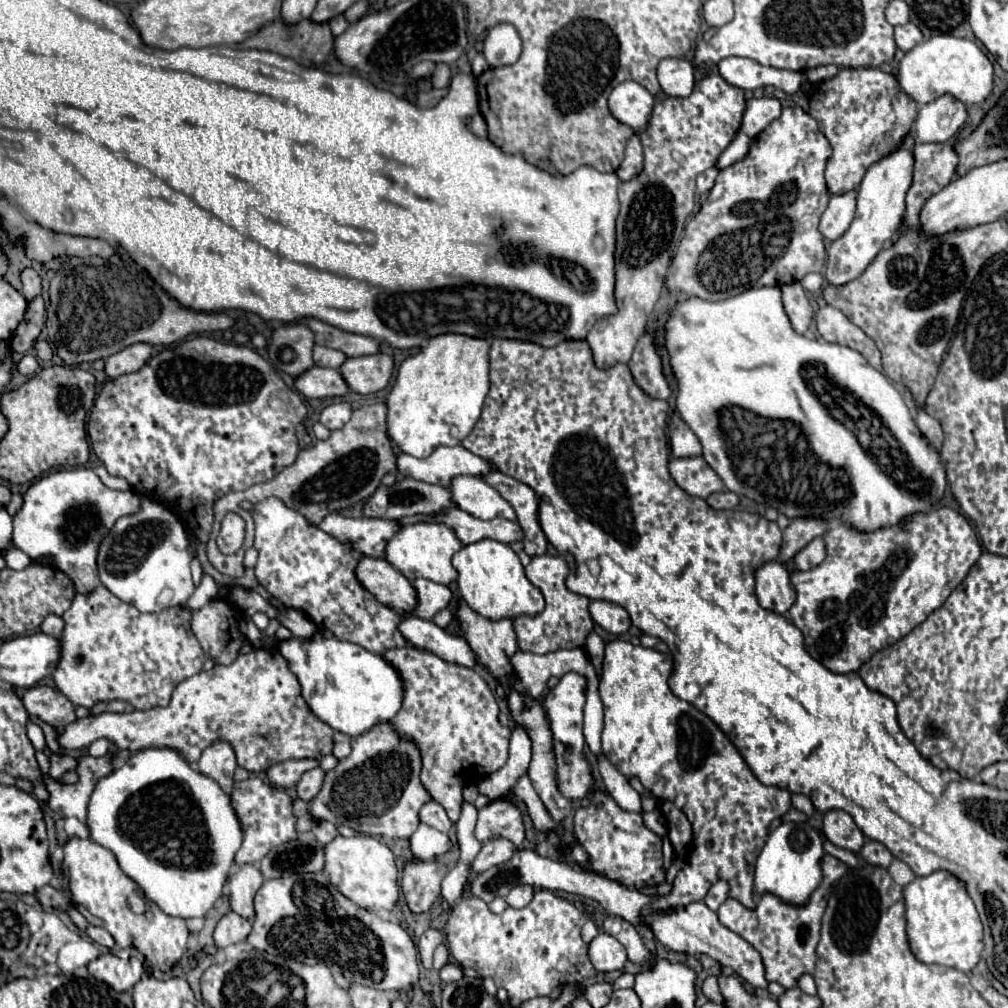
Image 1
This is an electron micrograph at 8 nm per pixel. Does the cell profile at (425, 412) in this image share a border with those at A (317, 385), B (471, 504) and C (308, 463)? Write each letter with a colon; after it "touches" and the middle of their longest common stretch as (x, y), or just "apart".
A: apart
B: apart
C: touches (385, 419)

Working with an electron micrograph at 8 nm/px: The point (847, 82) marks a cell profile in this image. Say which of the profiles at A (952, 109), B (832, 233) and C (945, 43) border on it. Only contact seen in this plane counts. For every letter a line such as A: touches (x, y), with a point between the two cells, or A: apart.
A: touches (915, 119)
B: touches (842, 193)
C: touches (903, 91)

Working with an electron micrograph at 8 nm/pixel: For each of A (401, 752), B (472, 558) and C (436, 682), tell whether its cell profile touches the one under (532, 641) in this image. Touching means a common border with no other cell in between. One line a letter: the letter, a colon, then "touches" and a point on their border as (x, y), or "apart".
A: apart
B: touches (542, 596)
C: apart

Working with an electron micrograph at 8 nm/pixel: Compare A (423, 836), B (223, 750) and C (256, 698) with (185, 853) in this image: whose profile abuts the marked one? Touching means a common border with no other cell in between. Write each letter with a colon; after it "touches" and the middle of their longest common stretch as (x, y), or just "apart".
A: apart
B: touches (215, 781)
C: touches (165, 746)

